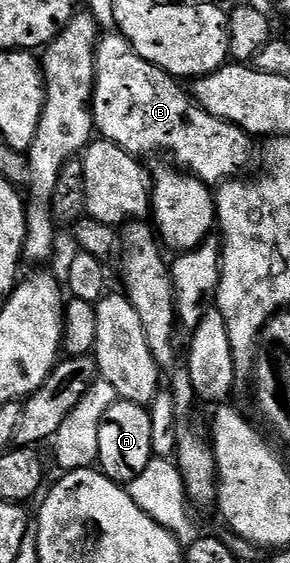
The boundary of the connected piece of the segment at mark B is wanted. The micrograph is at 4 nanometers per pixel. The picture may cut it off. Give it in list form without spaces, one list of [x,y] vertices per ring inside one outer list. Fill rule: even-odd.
[[[119,34],[101,35],[96,45],[96,85],[92,91],[92,123],[101,137],[114,142],[131,156],[145,158],[151,152],[165,152],[177,160],[181,169],[187,170],[209,186],[219,186],[229,178],[236,178],[252,160],[253,137],[237,124],[214,118],[202,110],[191,95],[179,88],[177,81],[158,66],[146,62],[130,46],[130,42]]]

